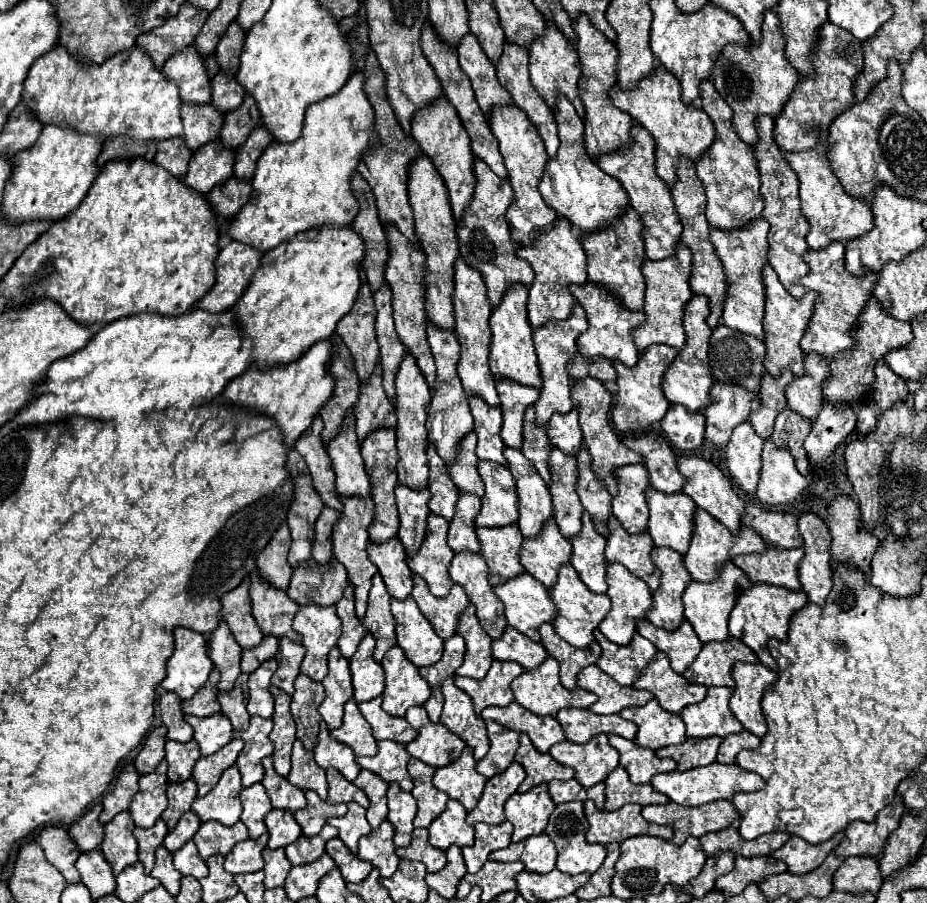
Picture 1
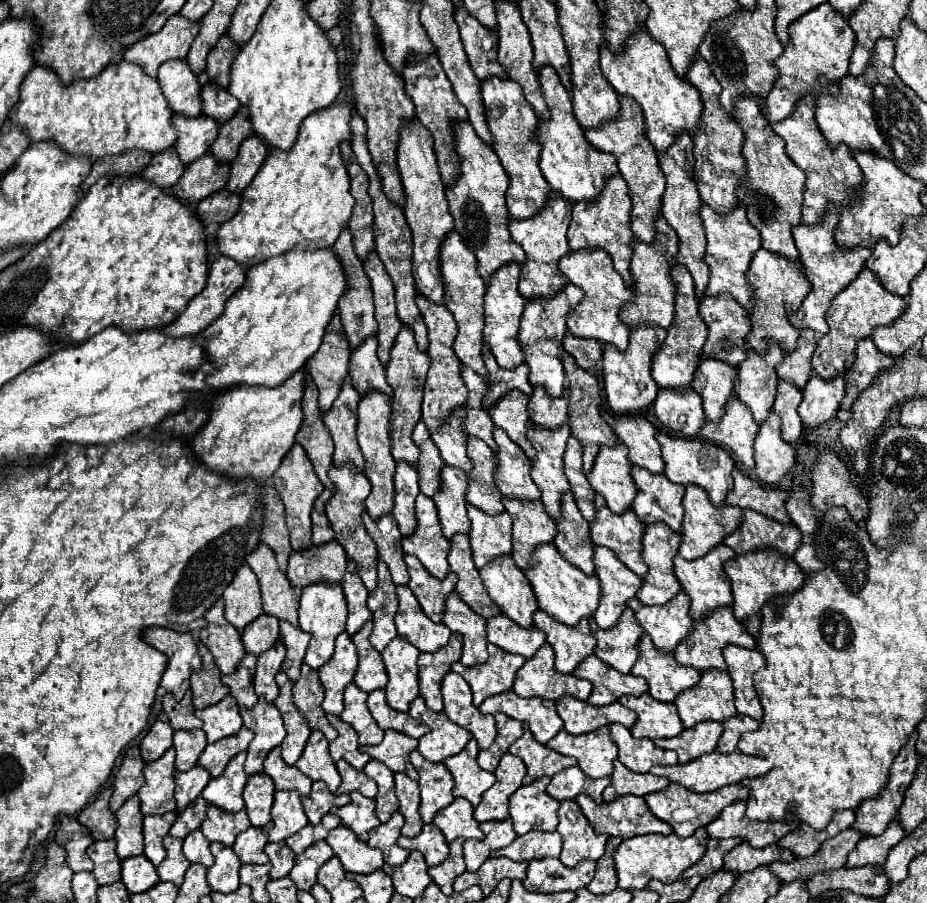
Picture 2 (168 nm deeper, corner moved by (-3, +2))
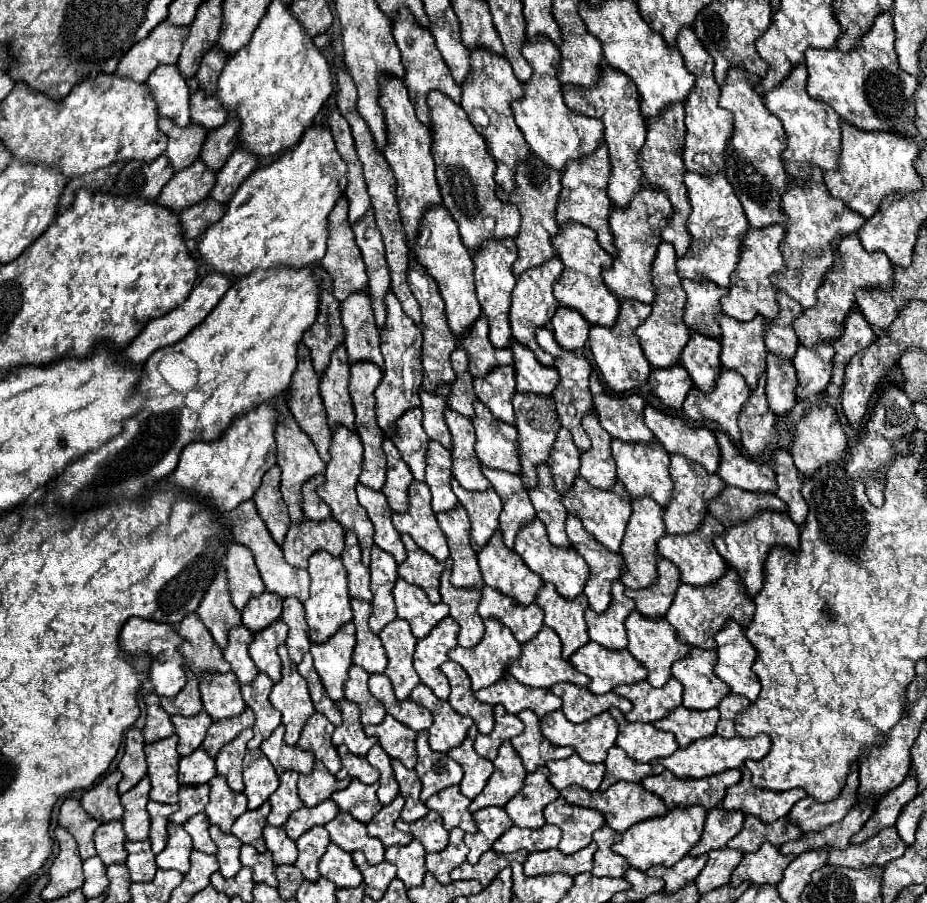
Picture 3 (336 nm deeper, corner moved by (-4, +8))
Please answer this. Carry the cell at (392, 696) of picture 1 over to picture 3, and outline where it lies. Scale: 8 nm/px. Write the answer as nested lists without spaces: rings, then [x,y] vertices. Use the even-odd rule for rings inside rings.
[[[403,619],[391,621],[379,633],[379,637],[389,659],[385,675],[391,679],[395,697],[405,701],[415,689],[415,685],[419,683],[419,677],[413,667],[413,651],[415,651],[417,639],[413,637],[409,623]]]

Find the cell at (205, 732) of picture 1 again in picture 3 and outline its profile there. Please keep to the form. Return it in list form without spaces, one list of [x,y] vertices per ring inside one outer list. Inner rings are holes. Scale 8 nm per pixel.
[[[233,673],[225,675],[205,675],[201,683],[203,711],[213,721],[223,721],[237,717],[245,711],[245,701],[241,697],[241,685]]]

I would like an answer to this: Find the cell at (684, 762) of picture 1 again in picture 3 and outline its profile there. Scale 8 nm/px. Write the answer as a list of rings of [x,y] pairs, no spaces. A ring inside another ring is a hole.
[[[677,707],[669,717],[655,721],[655,729],[673,733],[679,747],[687,747],[693,741],[715,735],[717,721],[719,721],[719,709],[693,711],[693,709]]]

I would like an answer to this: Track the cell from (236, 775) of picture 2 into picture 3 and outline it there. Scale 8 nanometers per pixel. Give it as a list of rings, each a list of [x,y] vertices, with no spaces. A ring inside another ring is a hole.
[[[245,729],[239,737],[235,737],[231,743],[227,743],[217,759],[215,759],[215,765],[217,765],[217,773],[223,775],[227,779],[227,785],[235,791],[235,793],[243,793],[245,785],[243,785],[243,779],[241,779],[241,763],[243,763],[243,757],[247,753],[245,745],[247,741],[253,737],[253,731],[251,729]]]

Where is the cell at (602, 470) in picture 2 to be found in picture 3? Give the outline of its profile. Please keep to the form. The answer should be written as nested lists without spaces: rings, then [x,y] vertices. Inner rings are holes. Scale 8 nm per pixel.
[[[589,413],[583,417],[583,429],[591,437],[591,449],[581,453],[581,477],[593,487],[611,489],[617,481],[615,459],[611,457],[611,435],[599,425],[599,419]]]

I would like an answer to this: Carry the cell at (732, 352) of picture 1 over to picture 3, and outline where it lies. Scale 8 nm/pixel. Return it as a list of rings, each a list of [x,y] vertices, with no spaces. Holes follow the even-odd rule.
[[[683,279],[683,289],[687,293],[687,307],[685,307],[685,321],[691,331],[719,339],[721,329],[717,319],[717,313],[721,311],[721,297],[727,295],[727,289],[715,285],[713,281],[701,281],[693,283],[689,279]]]

